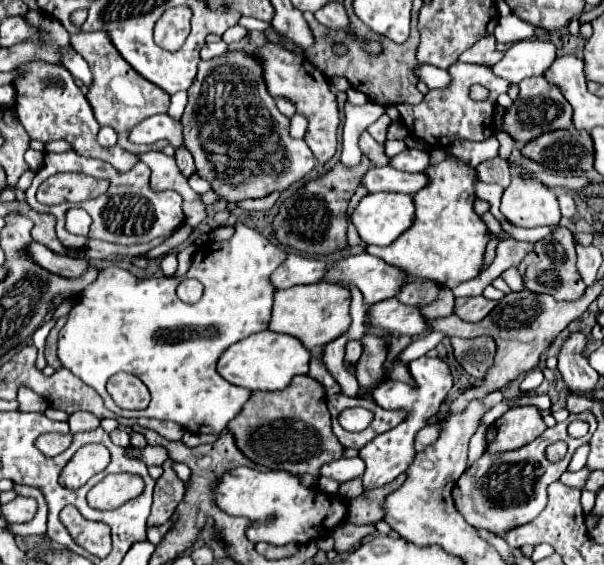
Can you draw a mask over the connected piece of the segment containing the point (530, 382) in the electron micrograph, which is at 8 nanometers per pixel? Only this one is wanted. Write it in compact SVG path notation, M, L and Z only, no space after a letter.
M532 370L530 374L526 374L526 378L524 378L524 382L520 384L520 388L524 390L524 392L528 392L528 390L534 390L534 388L538 388L538 382L542 380L542 374L538 372L538 370Z

